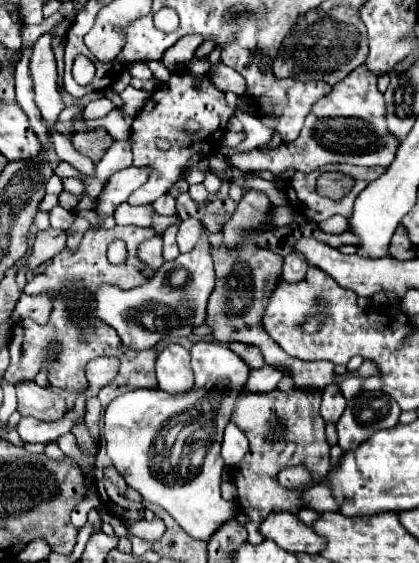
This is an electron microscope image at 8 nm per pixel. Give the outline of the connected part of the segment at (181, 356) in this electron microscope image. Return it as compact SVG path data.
M176 343L166 345L156 359L158 387L168 393L184 393L194 387L190 353Z

